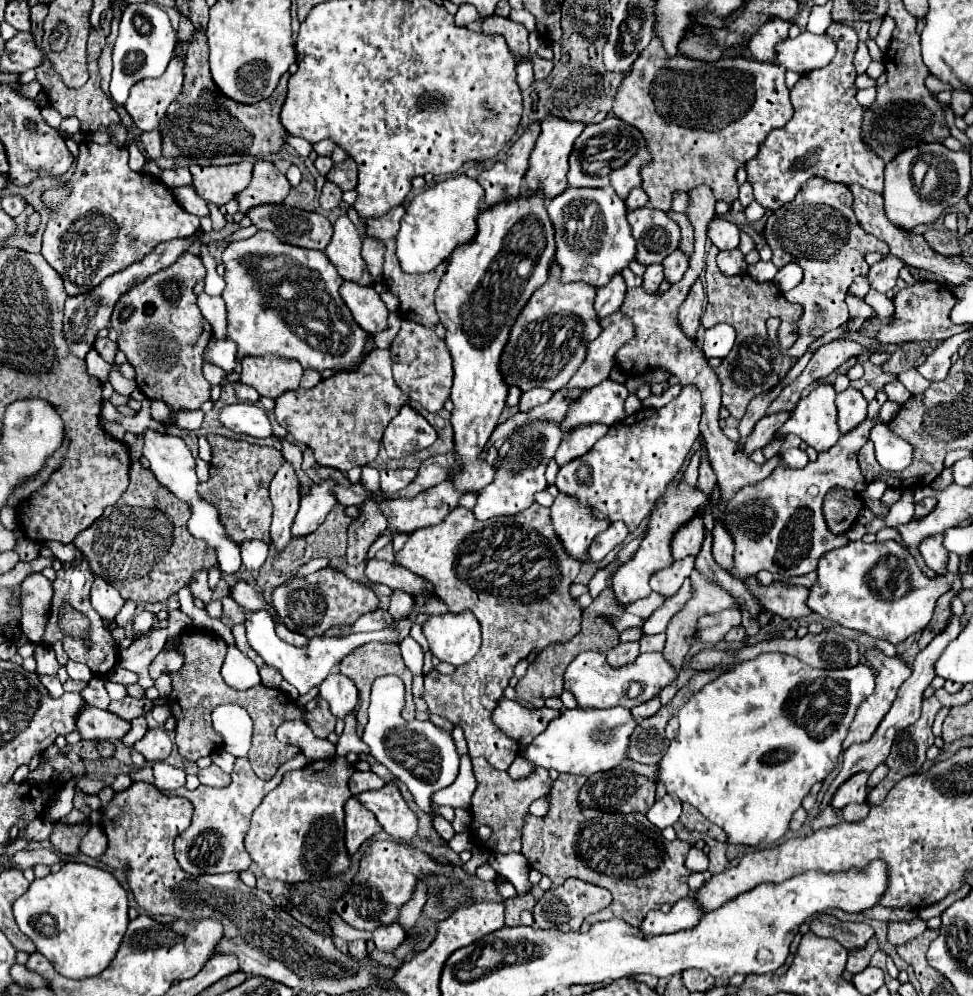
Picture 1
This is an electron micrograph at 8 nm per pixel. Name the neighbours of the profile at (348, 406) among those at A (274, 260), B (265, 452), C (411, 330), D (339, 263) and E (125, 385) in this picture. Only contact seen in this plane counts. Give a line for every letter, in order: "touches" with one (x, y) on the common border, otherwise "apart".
A: touches (358, 363)
B: apart
C: touches (393, 378)
D: apart
E: apart

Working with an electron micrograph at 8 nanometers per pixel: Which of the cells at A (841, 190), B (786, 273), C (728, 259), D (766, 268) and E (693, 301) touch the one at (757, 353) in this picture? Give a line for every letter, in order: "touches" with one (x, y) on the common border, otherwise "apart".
A: touches (793, 303)
B: touches (777, 287)
C: touches (721, 270)
D: touches (757, 281)
E: touches (704, 305)

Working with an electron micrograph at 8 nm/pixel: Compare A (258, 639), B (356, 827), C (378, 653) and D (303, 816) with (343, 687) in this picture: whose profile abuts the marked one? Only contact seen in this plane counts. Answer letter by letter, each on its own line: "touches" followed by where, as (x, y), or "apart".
A: touches (325, 678)
B: apart
C: touches (354, 685)
D: apart

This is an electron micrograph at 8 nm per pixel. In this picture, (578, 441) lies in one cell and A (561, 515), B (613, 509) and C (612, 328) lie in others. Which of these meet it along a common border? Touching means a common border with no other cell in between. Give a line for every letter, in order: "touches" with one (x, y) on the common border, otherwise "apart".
A: apart
B: touches (586, 451)
C: apart

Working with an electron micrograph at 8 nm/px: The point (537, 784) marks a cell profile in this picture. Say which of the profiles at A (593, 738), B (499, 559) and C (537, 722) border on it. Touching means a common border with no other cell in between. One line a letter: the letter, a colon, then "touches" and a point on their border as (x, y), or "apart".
A: touches (542, 767)
B: touches (489, 763)
C: apart

